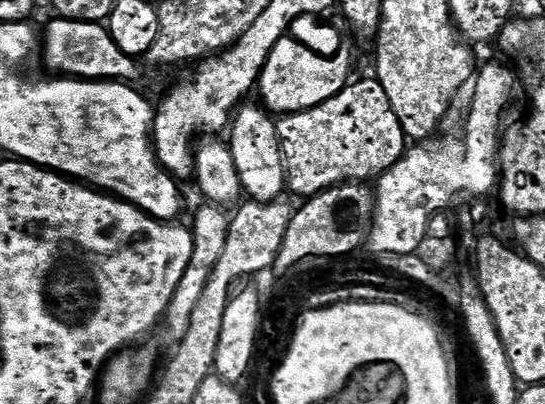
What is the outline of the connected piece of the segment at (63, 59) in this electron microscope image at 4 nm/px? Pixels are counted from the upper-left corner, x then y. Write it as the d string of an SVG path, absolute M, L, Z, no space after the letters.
M59 16L42 30L44 62L56 76L85 80L132 80L136 74L137 59L122 52L111 38L107 25L98 22L79 22Z

